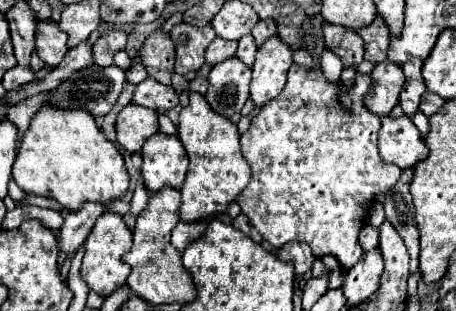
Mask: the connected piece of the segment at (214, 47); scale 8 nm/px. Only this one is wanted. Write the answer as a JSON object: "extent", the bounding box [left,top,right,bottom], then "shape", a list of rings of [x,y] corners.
{"extent":[204,37,236,65],"shape":[[[216,37],[216,39],[208,45],[204,59],[206,59],[208,65],[216,65],[216,63],[220,63],[220,61],[226,61],[226,59],[234,57],[234,55],[236,55],[236,41],[226,41],[226,39],[222,39],[222,37]]]}

